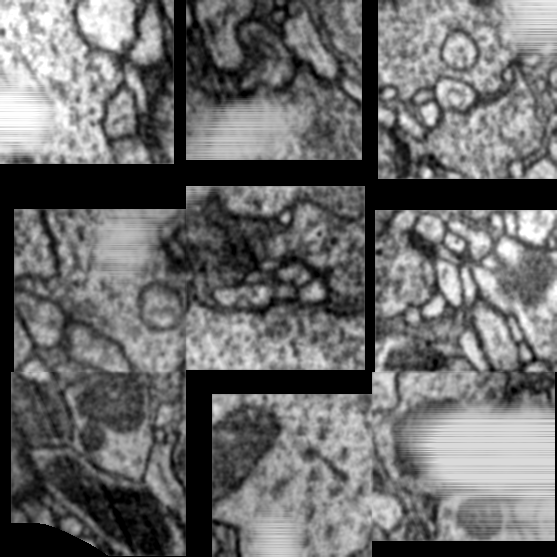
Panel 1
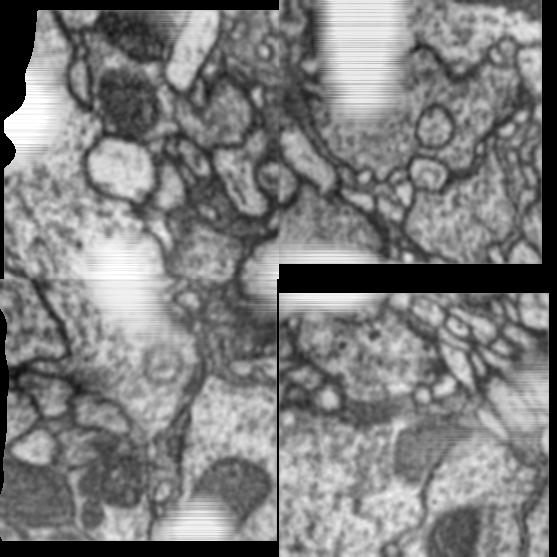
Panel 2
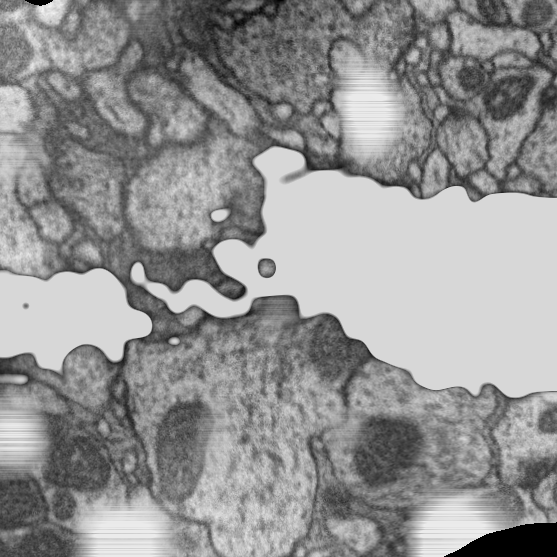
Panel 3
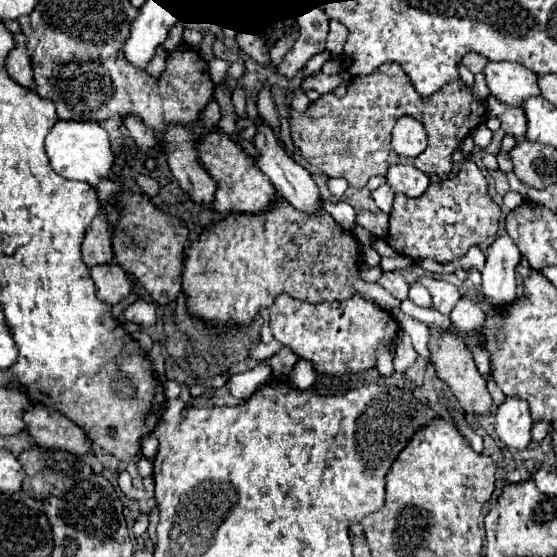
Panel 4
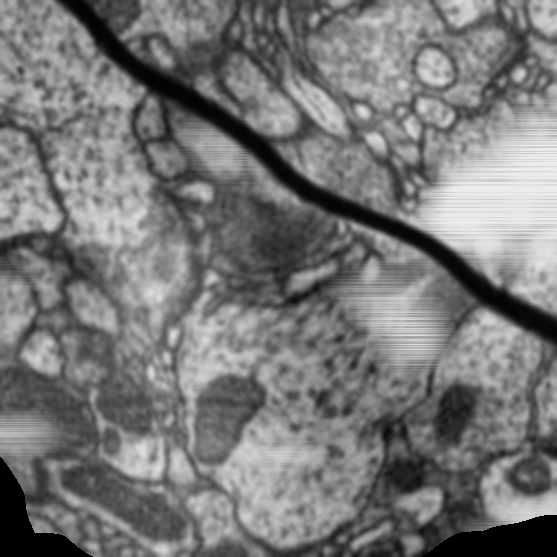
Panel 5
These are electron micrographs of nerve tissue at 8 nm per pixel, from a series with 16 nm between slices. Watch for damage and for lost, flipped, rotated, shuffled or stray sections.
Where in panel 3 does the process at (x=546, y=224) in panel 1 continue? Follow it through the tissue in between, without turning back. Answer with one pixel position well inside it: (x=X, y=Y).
(x=434, y=187)

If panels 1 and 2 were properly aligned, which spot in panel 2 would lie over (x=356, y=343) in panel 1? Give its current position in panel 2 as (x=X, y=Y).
(x=378, y=454)

